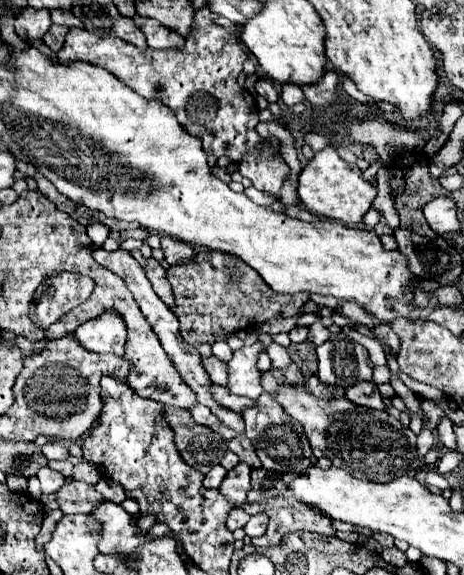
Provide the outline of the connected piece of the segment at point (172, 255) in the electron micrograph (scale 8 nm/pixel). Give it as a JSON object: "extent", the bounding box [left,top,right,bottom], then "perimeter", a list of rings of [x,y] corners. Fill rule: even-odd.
{"extent":[160,237,194,265],"perimeter":[[[162,237],[162,245],[160,249],[164,251],[164,259],[170,263],[170,265],[178,265],[182,261],[190,261],[190,257],[194,257],[194,249],[184,243],[184,241],[178,241],[174,237]]]}

